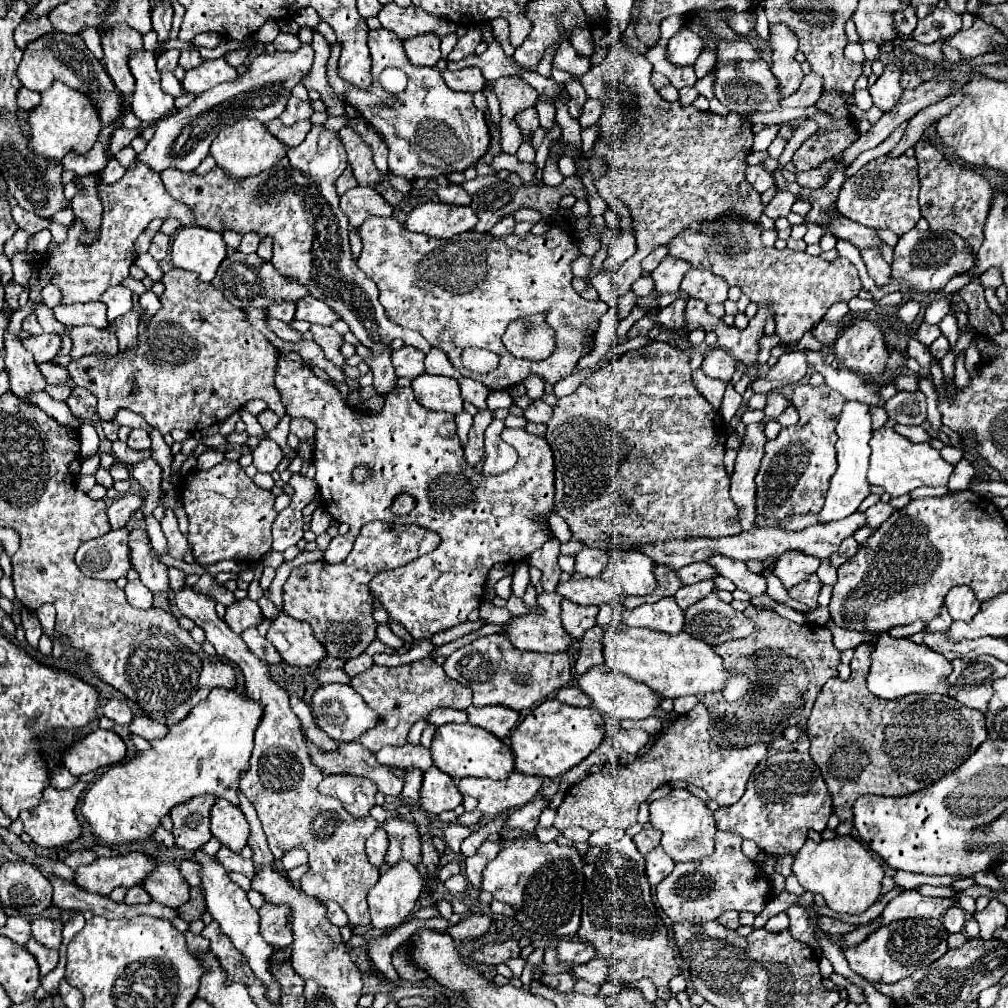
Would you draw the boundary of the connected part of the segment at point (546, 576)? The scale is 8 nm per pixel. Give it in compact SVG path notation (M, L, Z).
M550 532L544 546L528 556L528 564L542 570L542 588L544 588L544 592L556 592L558 576L560 576L558 554L560 554L560 540Z

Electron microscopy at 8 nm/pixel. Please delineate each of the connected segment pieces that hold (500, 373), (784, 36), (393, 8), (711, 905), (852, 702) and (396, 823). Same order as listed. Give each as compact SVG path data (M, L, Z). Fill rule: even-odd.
M372 216L360 226L362 236L362 254L358 258L360 270L378 286L380 290L380 304L386 310L386 316L410 330L418 330L432 346L440 348L452 366L460 370L462 376L478 380L484 384L490 392L494 390L506 390L510 386L522 384L528 380L530 374L538 374L544 382L556 384L568 374L572 374L578 360L582 358L580 350L584 350L584 334L580 330L588 330L588 326L598 326L600 318L608 310L608 304L602 300L588 302L584 300L574 288L572 288L572 262L582 254L576 246L574 234L570 230L560 228L558 224L552 224L550 230L542 236L534 236L532 232L524 236L502 236L492 238L490 234L480 232L462 232L448 240L430 238L426 234L416 234L406 230L396 218L378 218ZM546 312L546 324L556 332L556 348L554 352L544 360L526 360L526 358L514 358L506 346L502 344L502 334L508 330L510 322L522 318ZM464 348L486 348L496 354L500 354L500 366L490 374L476 374L470 370L464 370L460 362L460 354Z
M770 24L770 44L772 44L772 74L776 74L780 84L780 94L786 98L794 94L804 80L800 62L794 60L798 52L798 36L786 24Z
M394 2L382 6L382 10L378 12L378 20L382 28L394 32L398 38L410 38L424 32L436 32L438 36L444 36L448 32L456 32L458 26L450 20L424 14L424 10L416 10L414 6L400 8Z
M732 832L716 834L716 852L708 858L696 862L676 864L672 874L666 876L656 886L656 900L662 910L674 922L708 922L716 920L720 914L728 910L736 912L754 912L760 914L764 904L772 898L772 890L768 878L756 870L752 860L748 860L740 850L742 838Z
M856 646L852 658L852 676L850 680L832 678L820 690L812 714L806 720L804 734L810 740L810 756L820 768L826 786L832 794L832 810L840 822L852 820L852 804L862 794L884 794L884 796L908 796L918 790L932 786L936 780L952 774L968 754L988 738L984 714L978 710L966 708L944 694L912 694L896 700L882 700L870 694L866 688L866 670L868 654L866 646Z
M388 818L384 822L384 830L388 832L390 838L390 846L386 852L386 866L394 866L400 860L410 862L412 866L420 866L422 864L422 842L420 842L420 834L418 828L404 820L404 818Z

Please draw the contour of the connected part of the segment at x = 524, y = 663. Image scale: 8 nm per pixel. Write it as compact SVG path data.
M490 634L468 642L466 646L458 648L452 656L448 656L442 668L452 680L468 686L474 692L472 704L500 704L514 710L526 710L540 704L548 694L564 688L570 680L568 654L518 650L506 634Z

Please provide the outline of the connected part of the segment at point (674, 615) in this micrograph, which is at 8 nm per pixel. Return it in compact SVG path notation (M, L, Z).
M662 598L654 604L642 604L632 612L622 608L620 616L628 626L642 626L668 634L678 634L684 628L684 610L676 604L676 598Z

